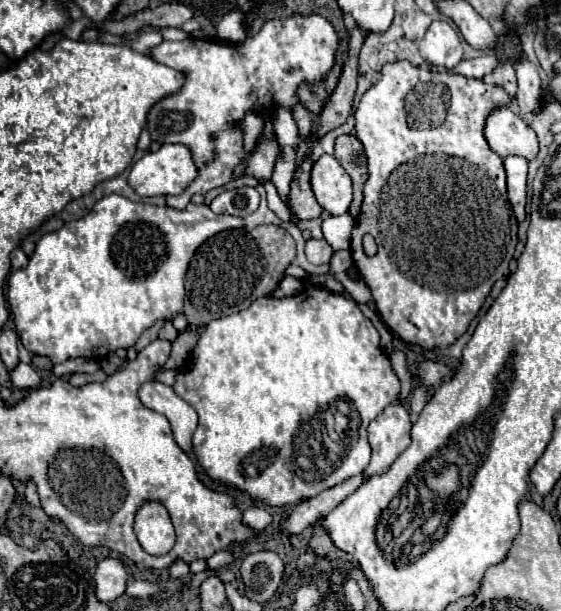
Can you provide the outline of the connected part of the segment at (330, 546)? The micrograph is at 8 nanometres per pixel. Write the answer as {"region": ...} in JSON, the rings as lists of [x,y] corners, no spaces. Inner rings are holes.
{"region":[[[318,518],[318,522],[314,522],[312,526],[312,538],[310,538],[310,548],[314,550],[314,554],[322,554],[326,558],[340,558],[344,562],[350,562],[352,566],[358,566],[350,554],[338,550],[334,546],[334,542],[330,542],[330,536],[326,534],[326,530],[322,530],[322,518]]]}

